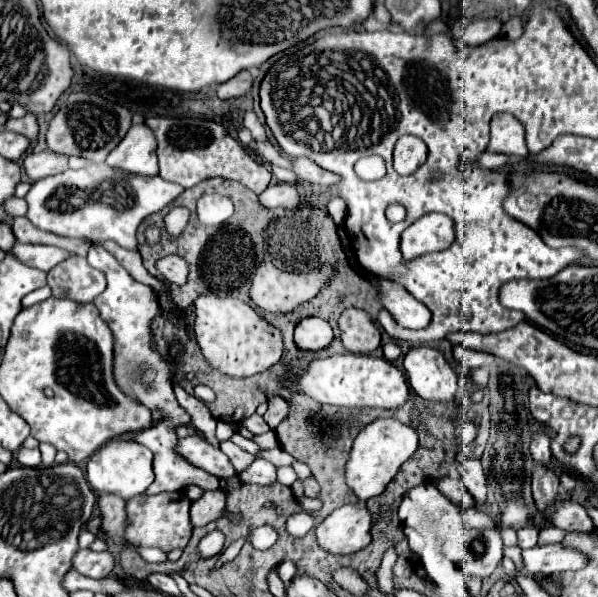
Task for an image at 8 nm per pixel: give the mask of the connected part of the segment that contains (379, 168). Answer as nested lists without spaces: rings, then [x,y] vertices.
[[[369,156],[361,160],[361,174],[363,180],[379,180],[385,176],[385,162],[383,158],[377,156]]]

